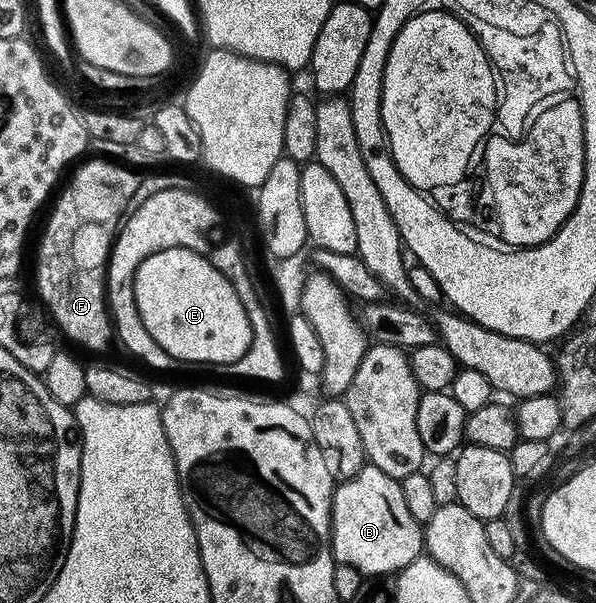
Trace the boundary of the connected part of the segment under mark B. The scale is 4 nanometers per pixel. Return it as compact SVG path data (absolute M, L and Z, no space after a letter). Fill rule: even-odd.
M364 466L353 478L342 481L331 497L331 553L340 564L353 566L364 577L390 577L408 568L425 552L424 529L409 514L405 506L405 494L401 494L398 480L370 466Z

